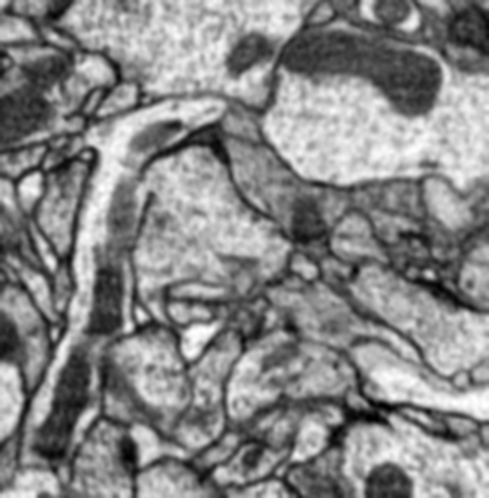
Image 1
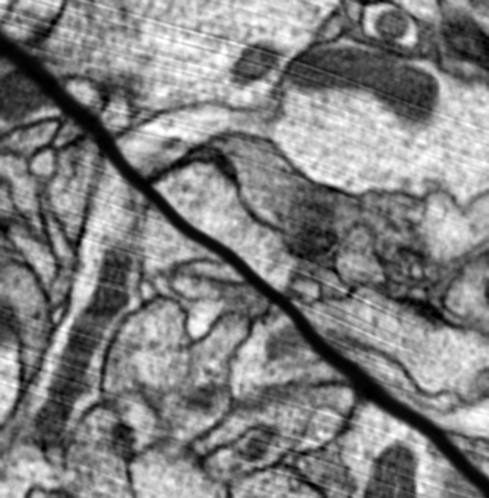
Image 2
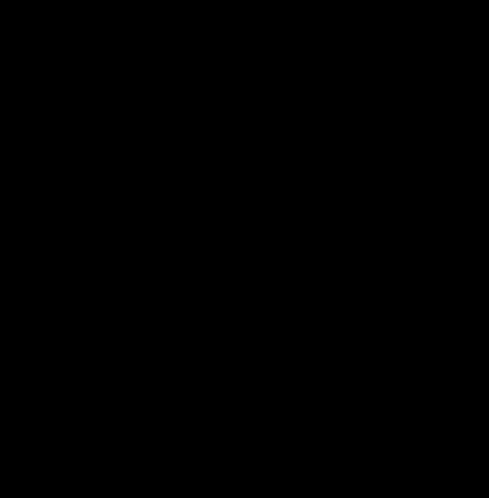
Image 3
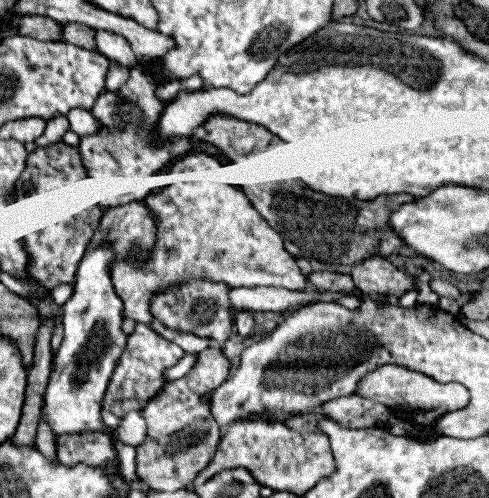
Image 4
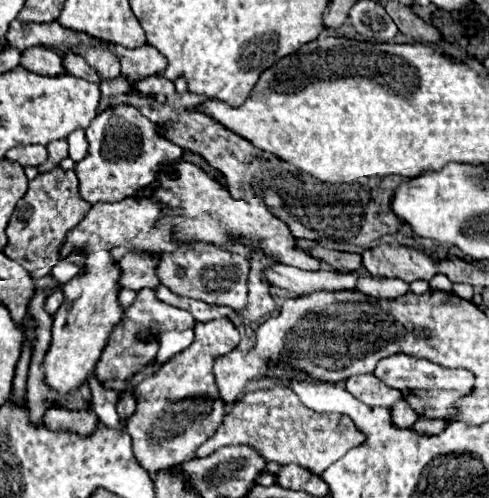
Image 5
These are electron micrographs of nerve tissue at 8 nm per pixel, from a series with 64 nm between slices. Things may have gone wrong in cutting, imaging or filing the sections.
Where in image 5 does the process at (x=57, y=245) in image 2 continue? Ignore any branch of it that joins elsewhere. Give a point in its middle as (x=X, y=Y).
(x=65, y=272)

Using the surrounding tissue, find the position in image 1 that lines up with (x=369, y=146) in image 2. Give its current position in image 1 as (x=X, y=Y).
(x=359, y=135)

